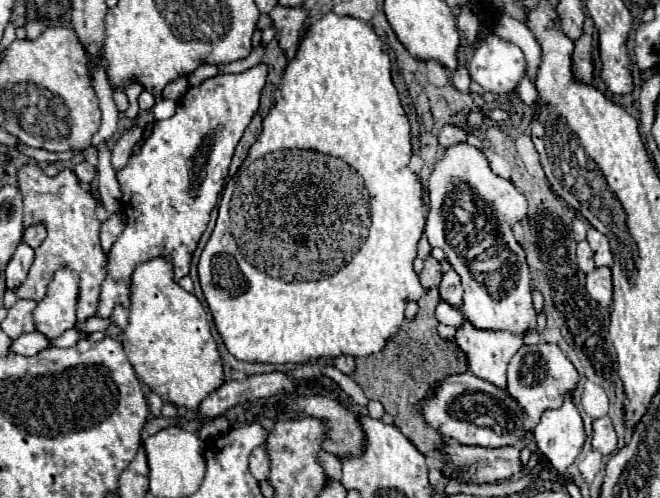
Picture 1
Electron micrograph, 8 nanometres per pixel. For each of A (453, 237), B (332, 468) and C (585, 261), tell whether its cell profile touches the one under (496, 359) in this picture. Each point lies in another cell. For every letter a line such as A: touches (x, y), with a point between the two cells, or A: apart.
A: touches (492, 329)
B: apart
C: apart

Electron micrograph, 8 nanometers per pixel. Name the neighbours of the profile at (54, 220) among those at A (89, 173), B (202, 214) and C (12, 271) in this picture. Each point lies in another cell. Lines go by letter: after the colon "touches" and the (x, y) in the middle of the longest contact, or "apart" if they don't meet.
A: touches (75, 174)
B: touches (101, 284)
C: touches (29, 269)

